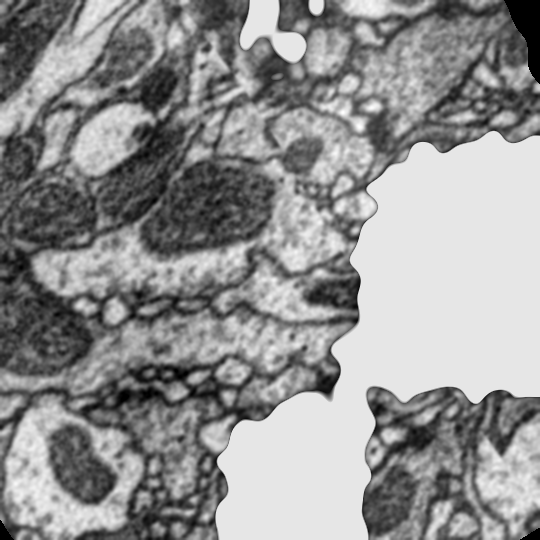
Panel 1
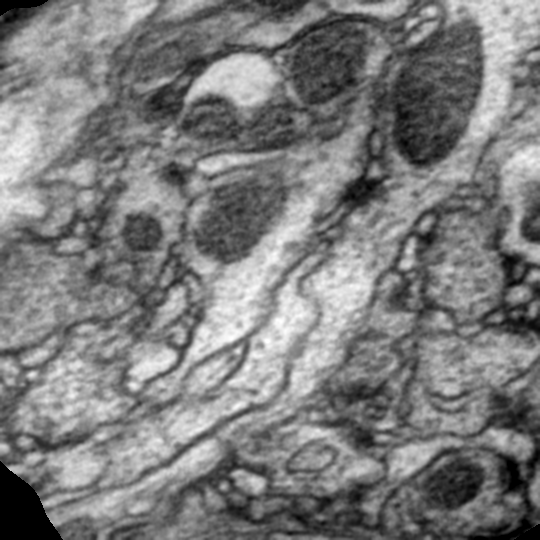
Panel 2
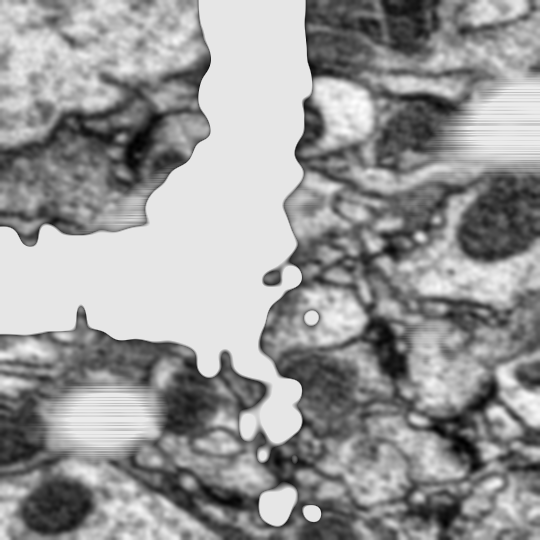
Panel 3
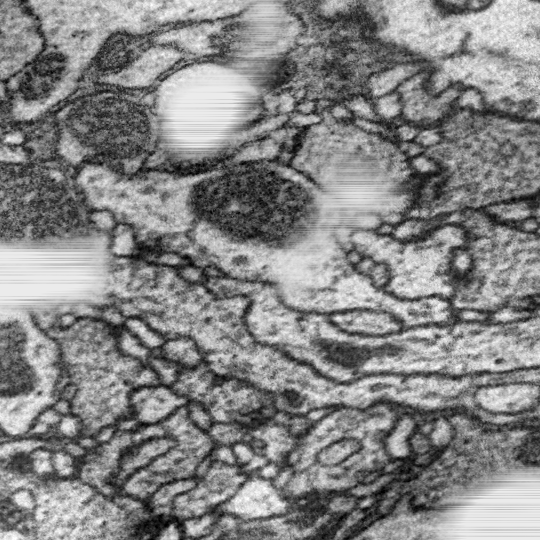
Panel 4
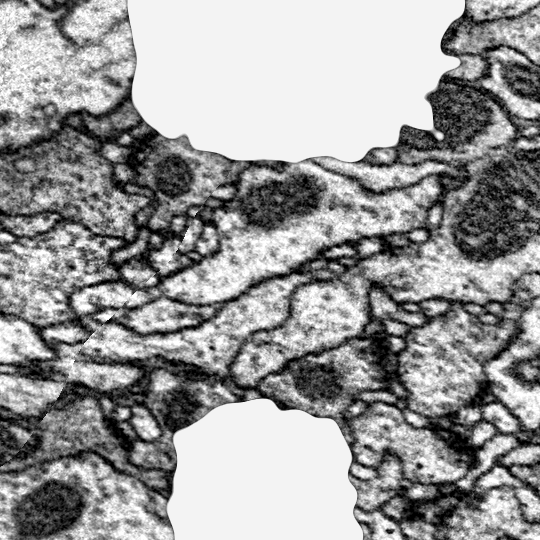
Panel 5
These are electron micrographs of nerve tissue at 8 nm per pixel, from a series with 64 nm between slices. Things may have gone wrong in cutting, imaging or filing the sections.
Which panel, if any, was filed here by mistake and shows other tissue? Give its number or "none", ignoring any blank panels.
none

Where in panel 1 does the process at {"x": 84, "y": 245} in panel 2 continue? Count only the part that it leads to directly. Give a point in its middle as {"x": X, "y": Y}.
{"x": 348, "y": 86}

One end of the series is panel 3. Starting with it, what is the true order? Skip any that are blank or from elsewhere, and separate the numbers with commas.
3, 5, 2, 4, 1

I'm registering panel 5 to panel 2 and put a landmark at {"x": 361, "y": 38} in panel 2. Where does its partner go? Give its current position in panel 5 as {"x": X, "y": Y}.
{"x": 483, "y": 115}

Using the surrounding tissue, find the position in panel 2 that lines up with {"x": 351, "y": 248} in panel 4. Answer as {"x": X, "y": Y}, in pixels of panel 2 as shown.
{"x": 189, "y": 296}

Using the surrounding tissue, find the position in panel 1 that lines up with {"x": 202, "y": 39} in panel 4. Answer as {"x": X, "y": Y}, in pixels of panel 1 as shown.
{"x": 81, "y": 94}

